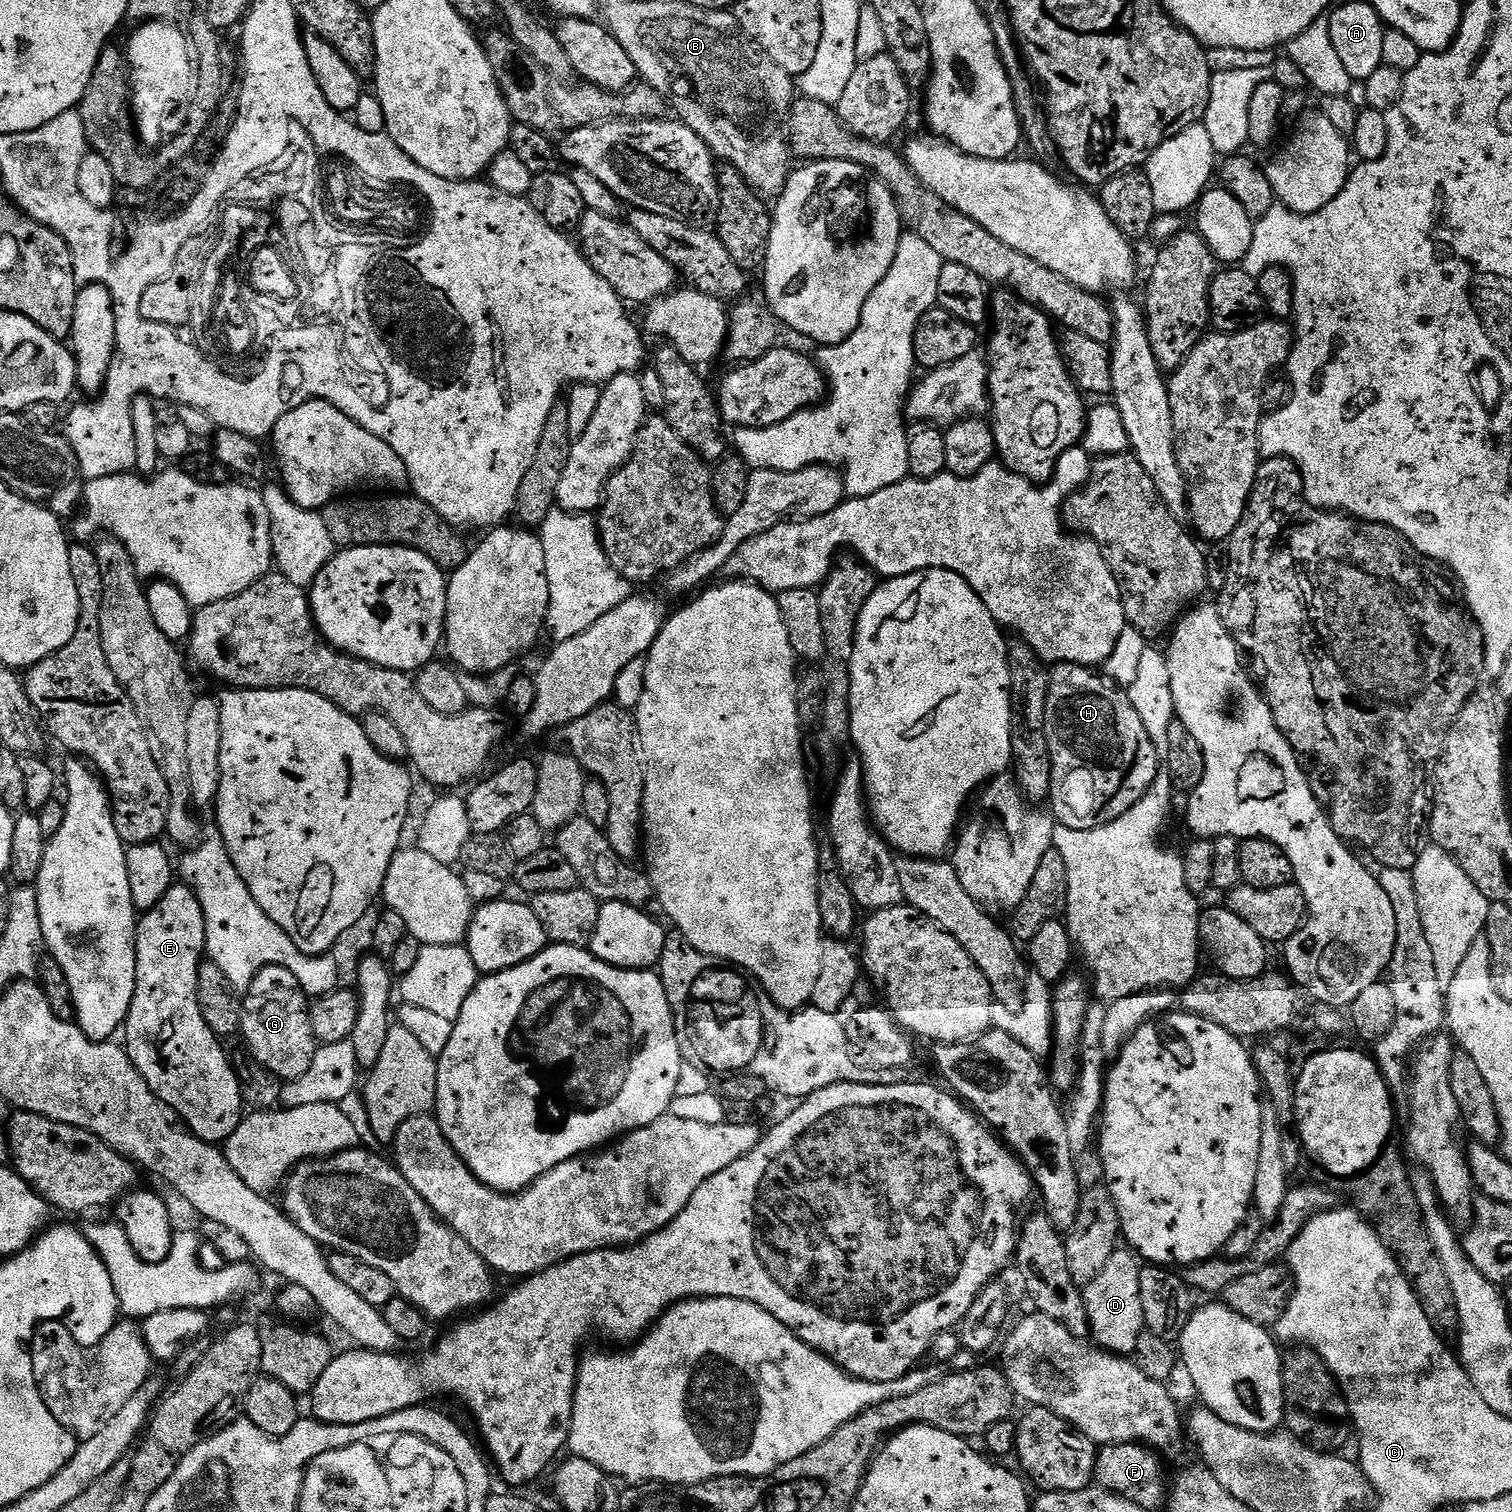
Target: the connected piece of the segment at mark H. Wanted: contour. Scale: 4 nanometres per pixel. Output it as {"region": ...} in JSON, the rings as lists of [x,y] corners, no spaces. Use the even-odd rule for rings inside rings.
{"region":[[[1057,664],[1048,678],[1046,698],[1046,742],[1050,746],[1052,790],[1050,812],[1060,828],[1088,831],[1104,827],[1121,818],[1146,794],[1162,772],[1162,756],[1156,751],[1138,710],[1130,702],[1127,691],[1103,671],[1082,664]]]}

